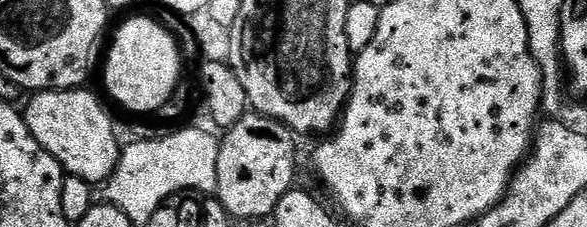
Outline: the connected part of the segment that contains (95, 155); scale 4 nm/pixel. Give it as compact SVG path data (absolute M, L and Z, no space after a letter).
M86 88L78 89L45 89L34 94L35 97L25 108L25 120L33 139L57 159L57 163L62 167L64 174L71 174L80 177L90 183L102 183L110 177L117 167L121 144L119 137L115 134L115 125L111 122L109 114L103 110L103 105L91 93L86 93Z

